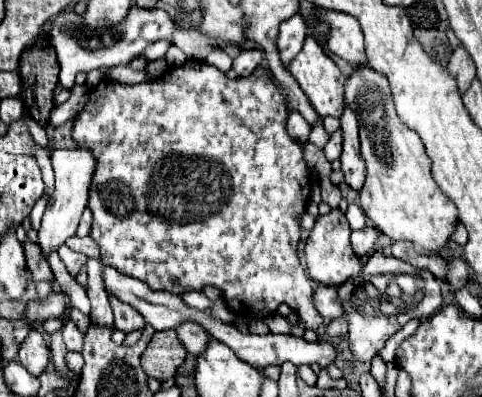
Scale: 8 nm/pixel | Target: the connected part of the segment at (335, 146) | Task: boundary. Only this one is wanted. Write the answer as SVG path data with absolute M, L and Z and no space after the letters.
M335 131L335 133L331 135L331 139L329 139L329 143L325 145L323 153L325 153L325 157L327 157L329 163L333 163L333 161L337 161L337 159L341 157L341 135L339 135L339 131Z

